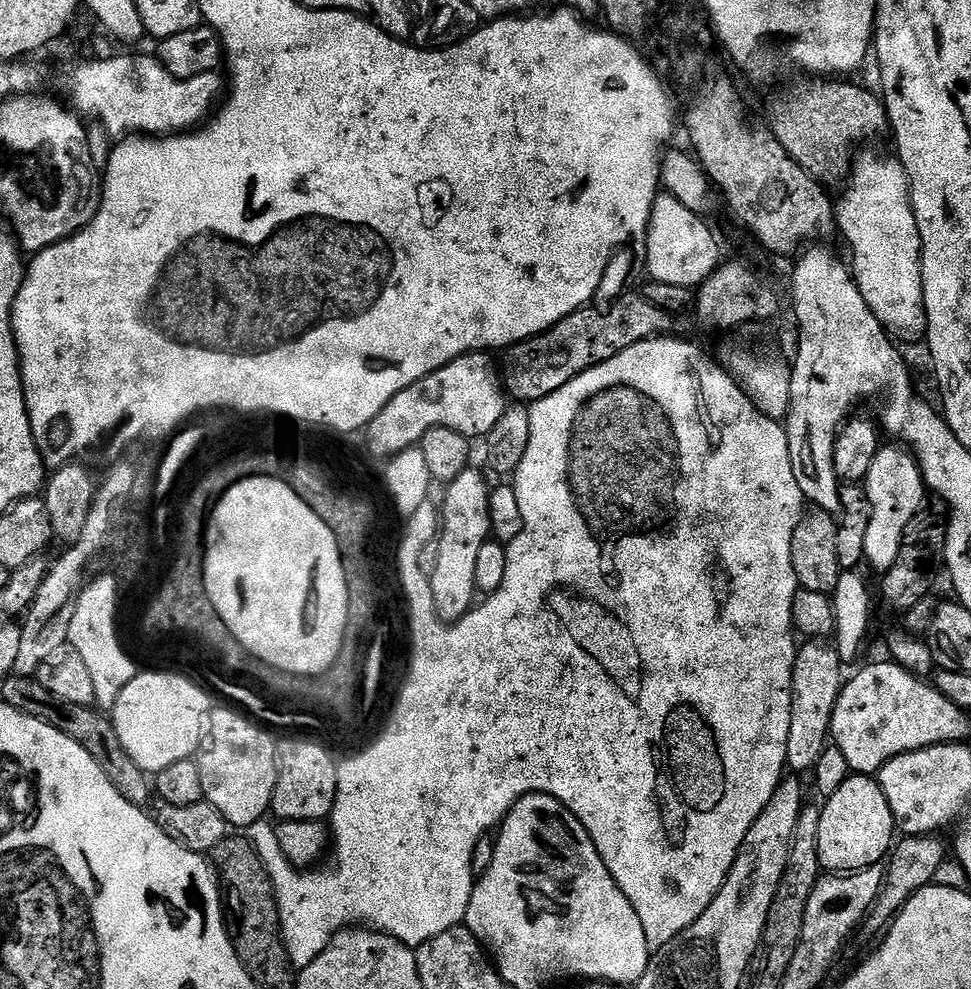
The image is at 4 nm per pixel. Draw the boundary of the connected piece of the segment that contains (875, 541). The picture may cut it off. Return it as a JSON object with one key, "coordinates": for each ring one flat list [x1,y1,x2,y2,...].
{"coordinates":[[888,446,881,447,880,451,876,453,874,462,870,462,870,470,868,471,868,477,862,482,862,487,868,491,868,497,870,498,870,527,866,533,866,550,864,551,864,559,867,567,877,568,880,574,888,572,890,566,894,566,894,558,898,558,898,550,902,547,902,534,906,534,906,526,910,526,910,518,914,518,914,514,918,514,925,507,924,496,926,497,926,485,922,474,920,473,920,467,916,465,916,458,912,455,911,451,905,450,900,446,892,446,896,448,888,448]]}

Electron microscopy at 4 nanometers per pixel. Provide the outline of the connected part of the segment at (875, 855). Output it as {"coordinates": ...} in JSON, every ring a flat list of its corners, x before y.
{"coordinates":[[859,774,849,775,846,782,842,782,842,787,827,797,823,801,820,809,822,822,818,822,818,858,820,867,828,874,847,874,857,872,863,868,869,868,889,855,893,847,892,832,897,831,896,820,892,817,890,802,886,802,886,794,882,794,879,779,872,776,862,776]]}

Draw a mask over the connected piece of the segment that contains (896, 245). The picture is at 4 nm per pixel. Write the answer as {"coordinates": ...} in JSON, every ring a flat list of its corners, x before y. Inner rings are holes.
{"coordinates":[[863,152,855,157,844,197,835,205,838,232,852,247,850,268,866,306,897,341,921,343,928,334,928,319,922,290,920,235,912,213,908,175,895,155]]}

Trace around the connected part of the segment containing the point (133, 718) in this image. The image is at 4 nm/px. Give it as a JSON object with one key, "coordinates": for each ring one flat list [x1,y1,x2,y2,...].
{"coordinates":[[145,670,118,694,118,702,110,710,110,719,126,754,138,762,143,772,161,772,166,766,174,766,174,762,191,760,199,753,210,711,204,692,207,691,194,681,184,684,184,680]]}

